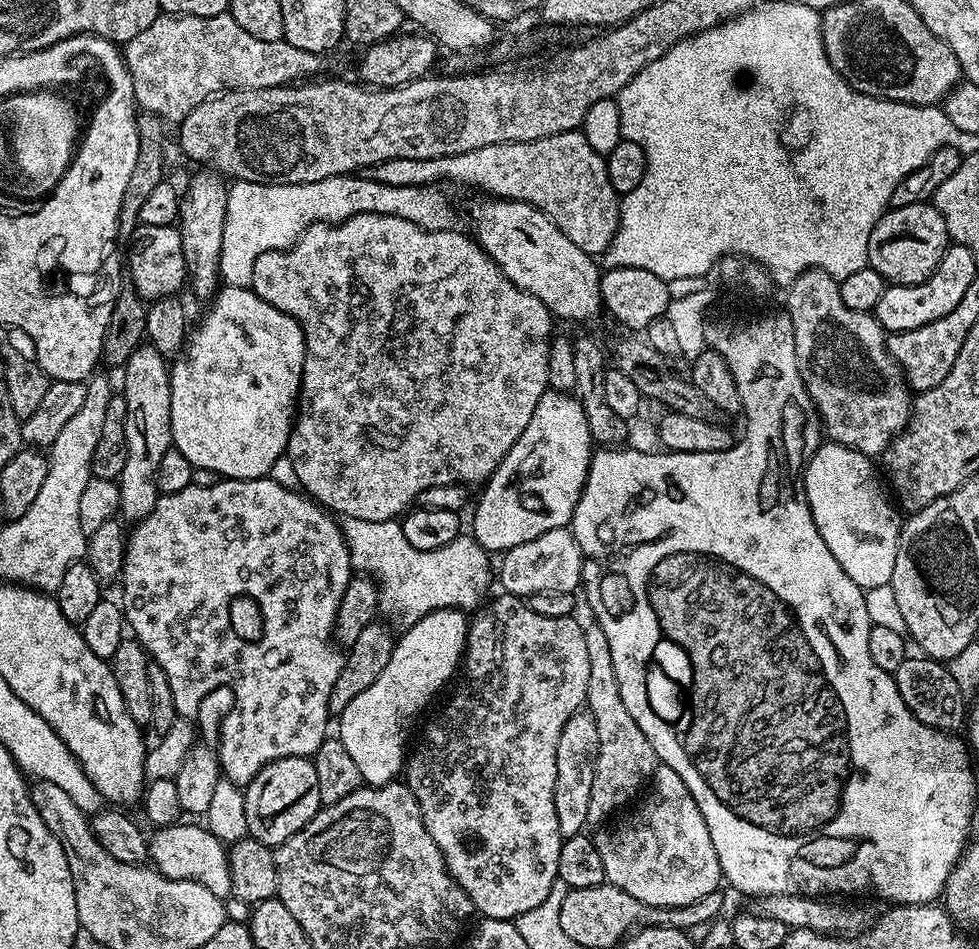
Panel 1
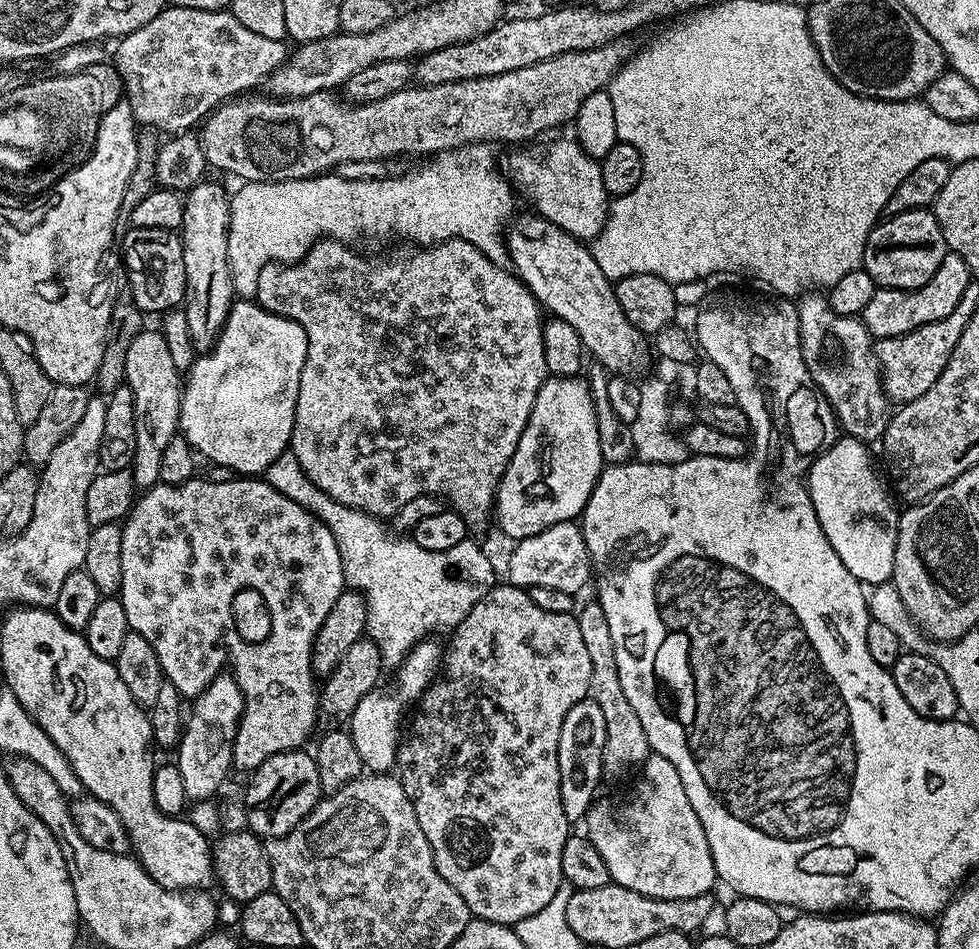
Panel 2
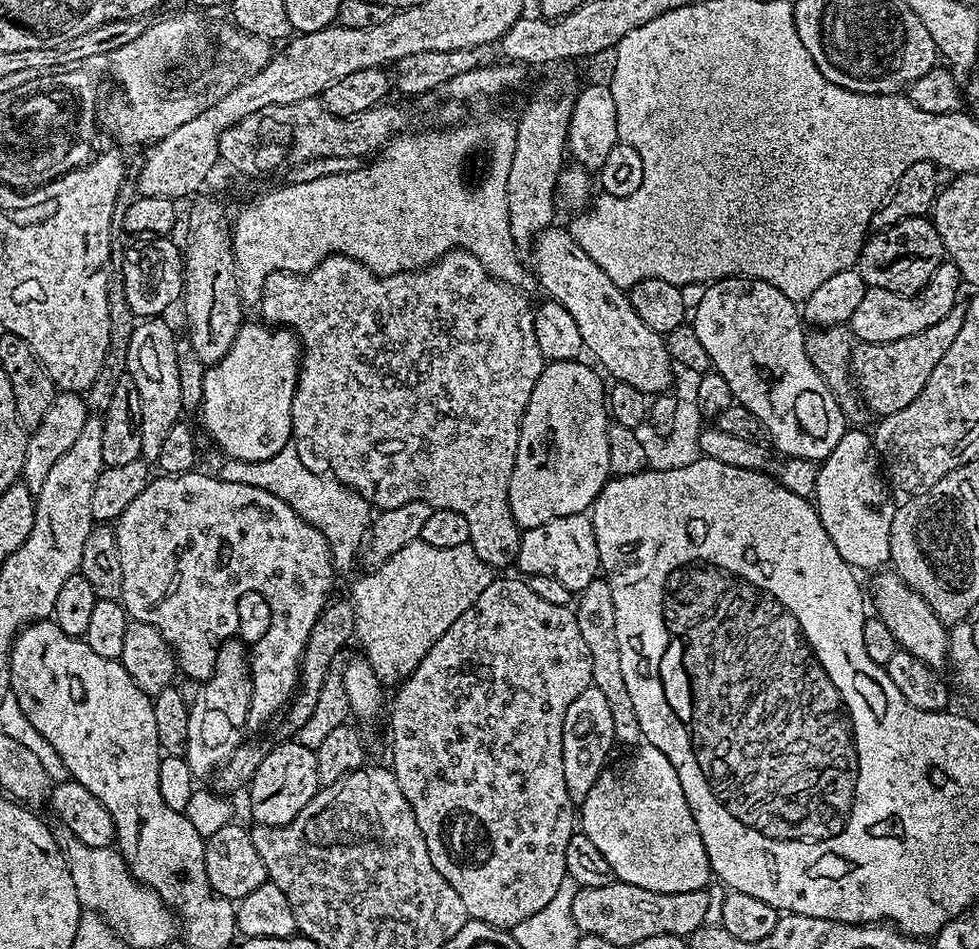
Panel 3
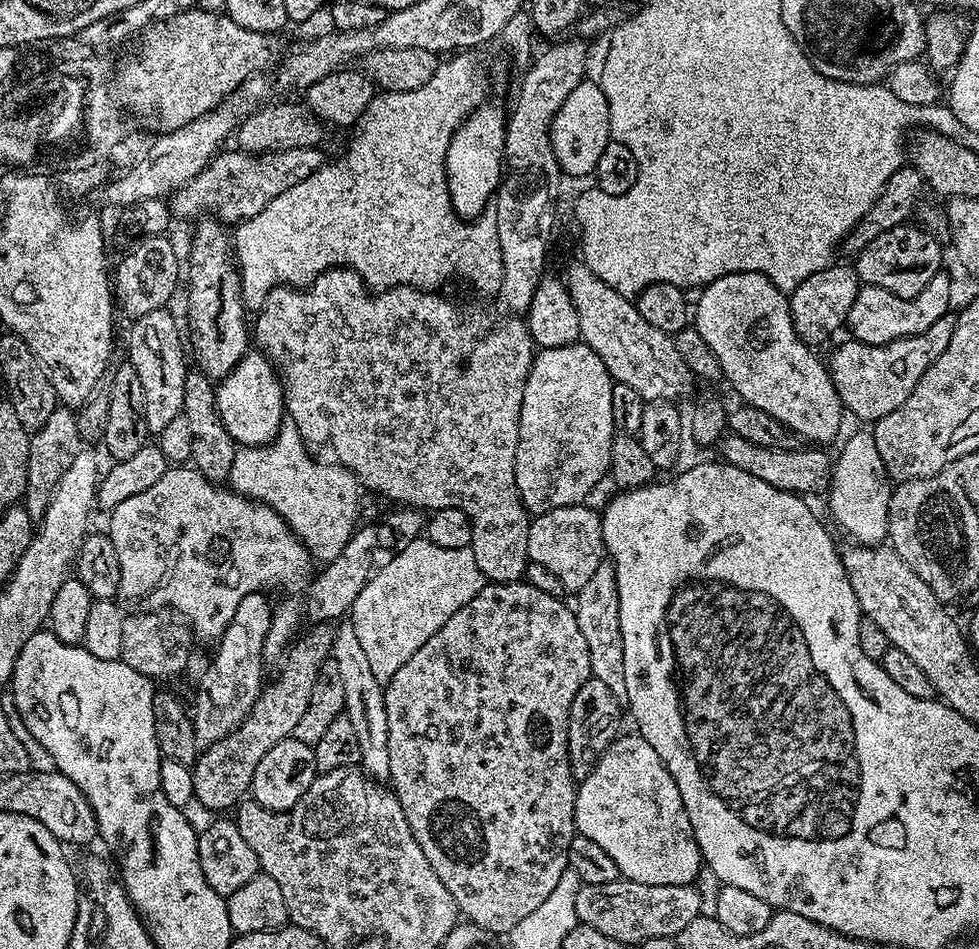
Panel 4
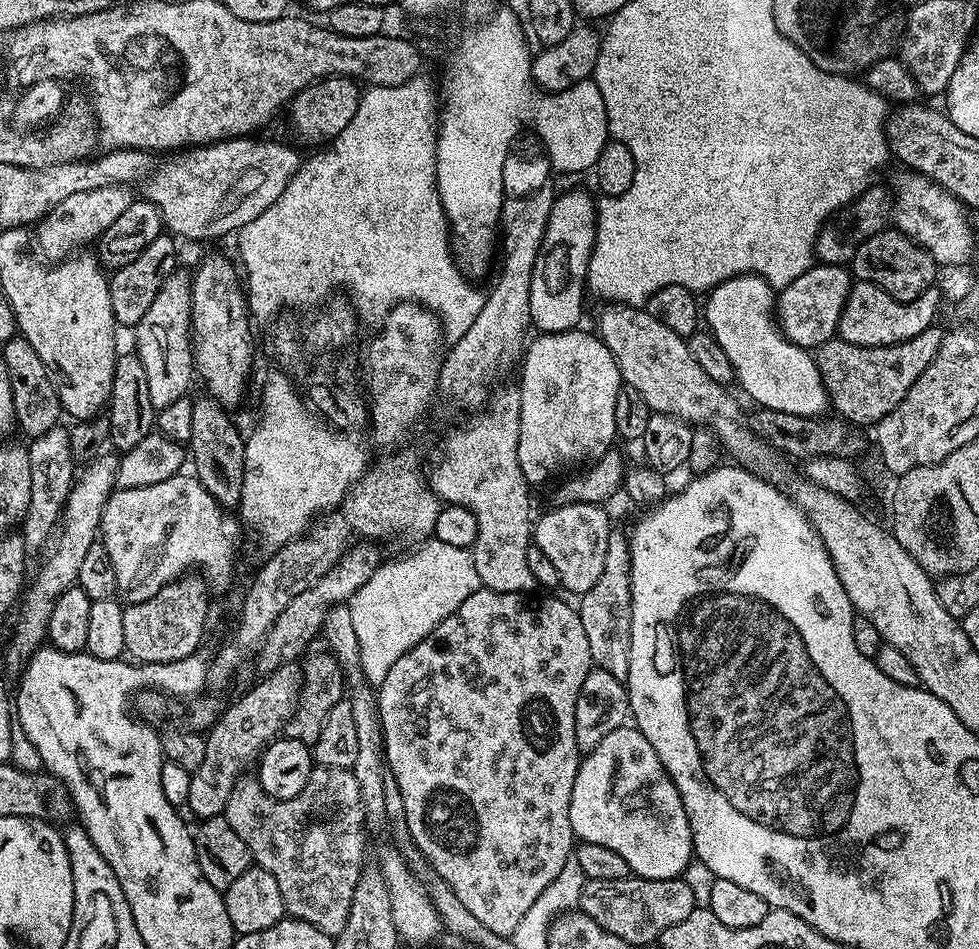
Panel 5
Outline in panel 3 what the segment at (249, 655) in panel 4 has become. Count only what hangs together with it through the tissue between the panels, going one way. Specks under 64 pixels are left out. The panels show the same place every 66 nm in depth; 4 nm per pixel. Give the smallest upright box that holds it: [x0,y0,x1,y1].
[184,592,272,777]

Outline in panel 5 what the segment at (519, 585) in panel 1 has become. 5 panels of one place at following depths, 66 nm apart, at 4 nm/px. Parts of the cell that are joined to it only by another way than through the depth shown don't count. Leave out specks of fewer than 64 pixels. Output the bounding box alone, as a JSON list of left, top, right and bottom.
[534,503,614,594]

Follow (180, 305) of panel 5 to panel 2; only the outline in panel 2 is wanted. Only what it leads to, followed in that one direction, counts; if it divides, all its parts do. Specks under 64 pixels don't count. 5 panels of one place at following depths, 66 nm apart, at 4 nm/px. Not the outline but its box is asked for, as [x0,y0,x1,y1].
[126,330,182,490]

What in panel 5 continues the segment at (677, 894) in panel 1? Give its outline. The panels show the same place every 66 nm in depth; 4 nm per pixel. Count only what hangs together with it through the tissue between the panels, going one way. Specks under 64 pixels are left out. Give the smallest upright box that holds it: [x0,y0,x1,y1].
[570,726,693,880]

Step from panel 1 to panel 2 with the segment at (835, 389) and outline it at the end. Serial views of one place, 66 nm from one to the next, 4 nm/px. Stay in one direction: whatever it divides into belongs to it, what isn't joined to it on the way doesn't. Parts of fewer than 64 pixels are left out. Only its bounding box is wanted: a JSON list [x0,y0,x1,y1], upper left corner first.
[798,290,890,442]

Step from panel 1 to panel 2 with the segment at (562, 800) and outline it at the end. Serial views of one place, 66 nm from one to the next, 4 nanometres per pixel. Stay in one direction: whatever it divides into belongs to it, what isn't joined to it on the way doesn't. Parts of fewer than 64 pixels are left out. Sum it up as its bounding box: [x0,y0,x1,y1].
[558,698,605,822]

